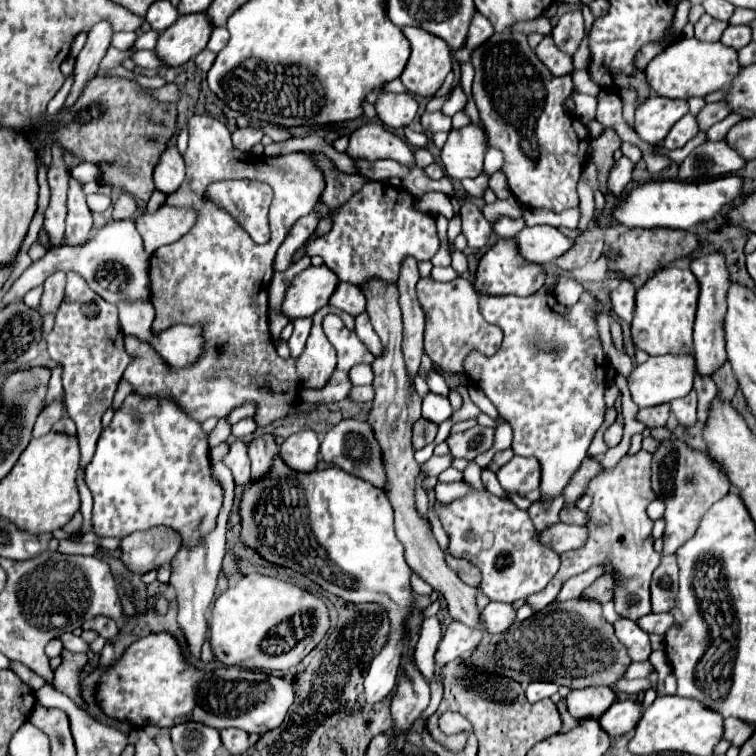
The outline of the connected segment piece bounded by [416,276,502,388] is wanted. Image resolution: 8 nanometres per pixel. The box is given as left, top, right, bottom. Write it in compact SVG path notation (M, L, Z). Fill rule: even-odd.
M432 276L420 278L416 284L418 302L426 314L426 334L424 334L424 352L430 356L434 368L444 374L458 374L464 380L464 386L470 386L470 380L464 370L464 360L470 352L480 352L484 356L496 354L502 342L502 330L484 320L478 308L478 296L474 294L472 284L458 276L452 282L436 282Z

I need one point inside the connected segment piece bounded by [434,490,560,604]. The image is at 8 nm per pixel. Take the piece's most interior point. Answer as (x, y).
(500, 539)

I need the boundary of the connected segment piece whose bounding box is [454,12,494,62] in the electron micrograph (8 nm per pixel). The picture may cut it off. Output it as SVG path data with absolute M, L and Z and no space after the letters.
M476 12L476 14L472 16L472 22L470 22L468 44L466 44L466 48L464 48L462 52L460 52L460 50L455 51L454 57L458 58L458 62L466 62L468 56L470 56L470 52L472 52L472 48L474 48L476 44L482 44L484 40L488 40L488 36L492 36L492 34L494 34L492 22L490 22L486 16L482 16L480 12Z

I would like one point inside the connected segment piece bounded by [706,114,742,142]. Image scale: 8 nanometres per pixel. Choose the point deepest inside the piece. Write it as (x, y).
(718, 131)

